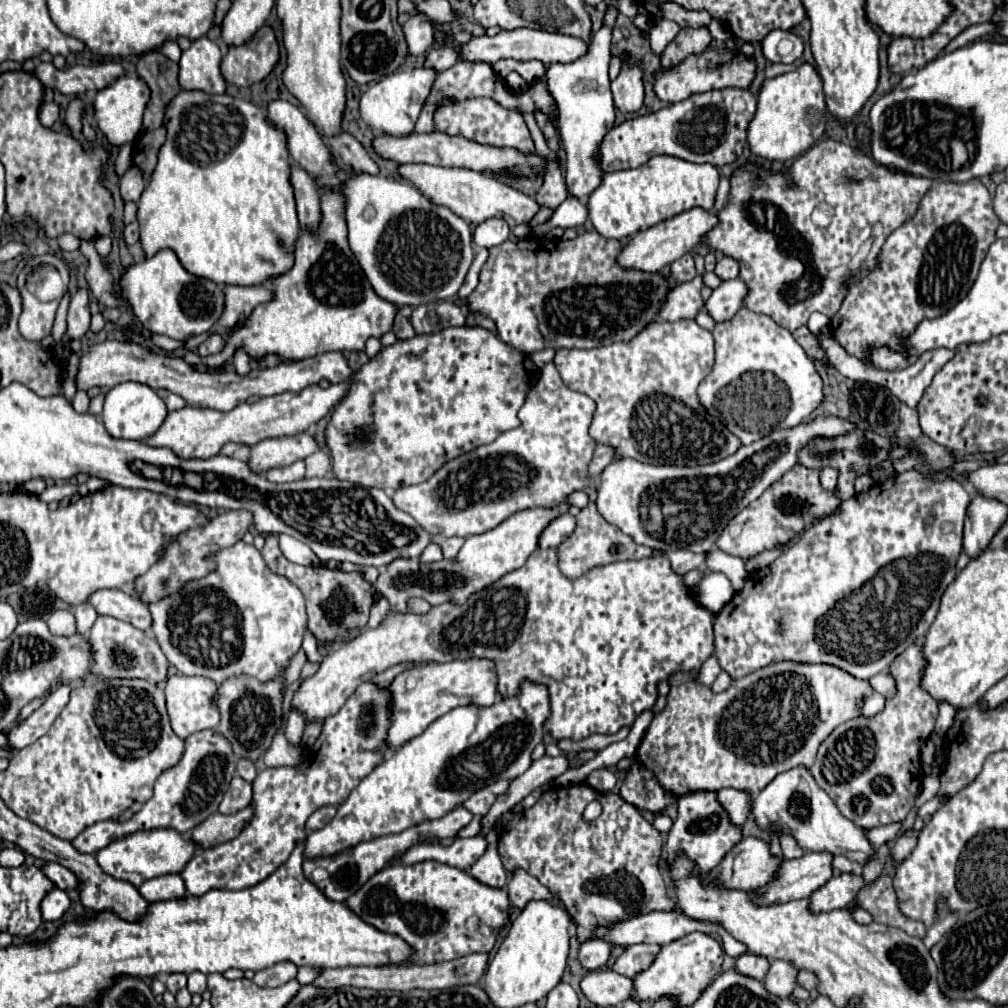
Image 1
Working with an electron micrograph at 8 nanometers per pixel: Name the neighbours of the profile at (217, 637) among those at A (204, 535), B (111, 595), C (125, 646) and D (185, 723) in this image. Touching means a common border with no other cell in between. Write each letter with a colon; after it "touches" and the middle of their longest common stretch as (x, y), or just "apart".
A: touches (198, 578)
B: touches (150, 617)
C: touches (160, 648)
D: touches (198, 675)

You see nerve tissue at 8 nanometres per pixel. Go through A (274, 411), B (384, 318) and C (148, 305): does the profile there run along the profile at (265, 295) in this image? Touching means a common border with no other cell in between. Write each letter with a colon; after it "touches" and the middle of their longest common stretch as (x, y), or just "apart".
A: apart
B: touches (260, 302)
C: touches (223, 305)

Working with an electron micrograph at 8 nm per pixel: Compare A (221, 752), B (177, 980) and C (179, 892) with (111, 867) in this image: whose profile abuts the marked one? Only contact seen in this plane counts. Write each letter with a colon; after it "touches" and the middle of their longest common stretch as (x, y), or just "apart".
A: touches (159, 828)
B: apart
C: touches (158, 876)

